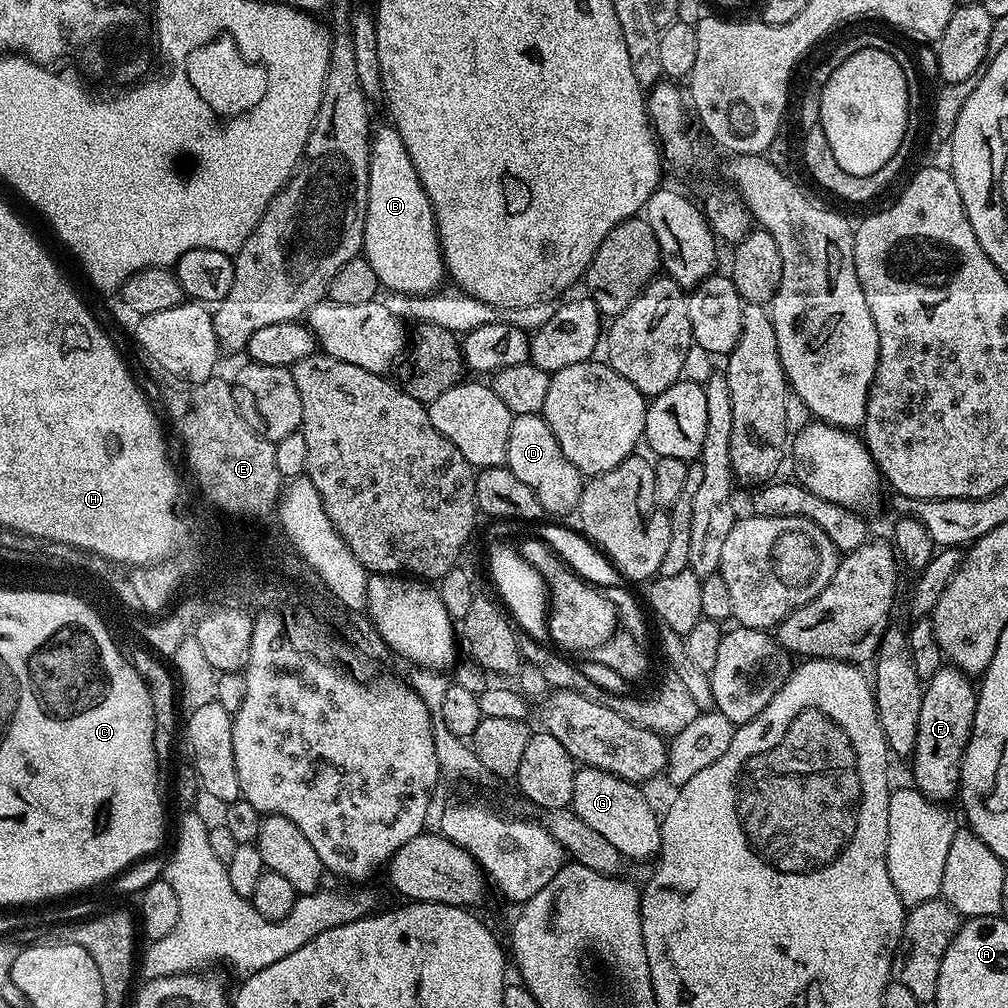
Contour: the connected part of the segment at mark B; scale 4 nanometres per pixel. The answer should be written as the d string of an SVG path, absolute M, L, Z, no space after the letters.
M385 126L371 133L368 150L368 205L364 219L364 246L362 255L378 274L381 285L392 292L401 292L404 298L423 298L435 293L446 280L444 254L440 251L440 235L436 232L436 215L430 198L406 154L406 146L396 129Z

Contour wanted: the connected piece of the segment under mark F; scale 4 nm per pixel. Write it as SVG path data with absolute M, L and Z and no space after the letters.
M941 666L923 685L924 697L922 698L922 710L918 714L916 751L912 753L910 763L912 763L912 772L916 775L915 787L920 789L927 797L931 797L938 802L946 802L948 801L946 799L950 796L955 797L960 787L960 763L972 733L976 697L978 695L977 685L971 684L968 680L971 680L969 673L960 671L958 667Z

